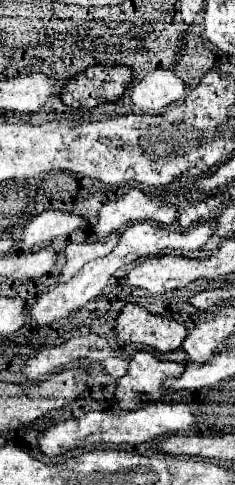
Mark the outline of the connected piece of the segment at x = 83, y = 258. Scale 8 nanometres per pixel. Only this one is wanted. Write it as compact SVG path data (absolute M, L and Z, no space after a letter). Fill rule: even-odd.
M120 235L98 242L70 243L65 250L65 264L59 272L59 282L71 280L71 276L79 272L89 260L103 258L106 253L111 252L117 246Z

